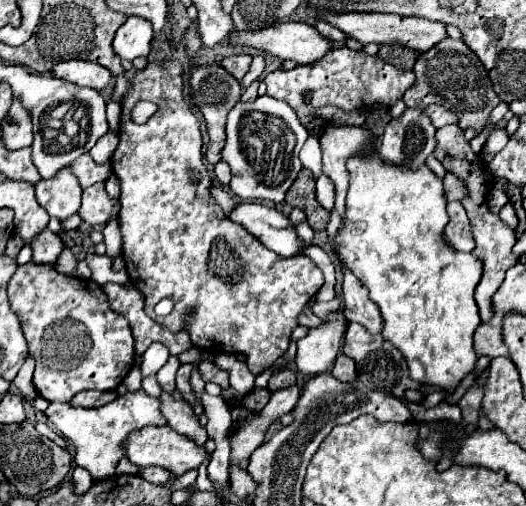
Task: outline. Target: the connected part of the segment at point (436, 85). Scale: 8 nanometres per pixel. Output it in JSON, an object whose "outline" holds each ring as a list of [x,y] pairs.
{"outline":[[[443,40],[437,44],[437,48],[421,54],[415,62],[415,84],[405,92],[403,102],[407,108],[425,108],[429,104],[439,104],[447,110],[451,110],[457,116],[457,124],[461,130],[473,128],[475,134],[487,132],[487,142],[485,142],[485,152],[495,156],[499,154],[505,144],[509,142],[509,134],[505,128],[497,128],[491,120],[489,114],[491,110],[501,102],[499,96],[493,90],[491,78],[481,64],[481,60],[471,52],[471,48],[463,40]]]}

